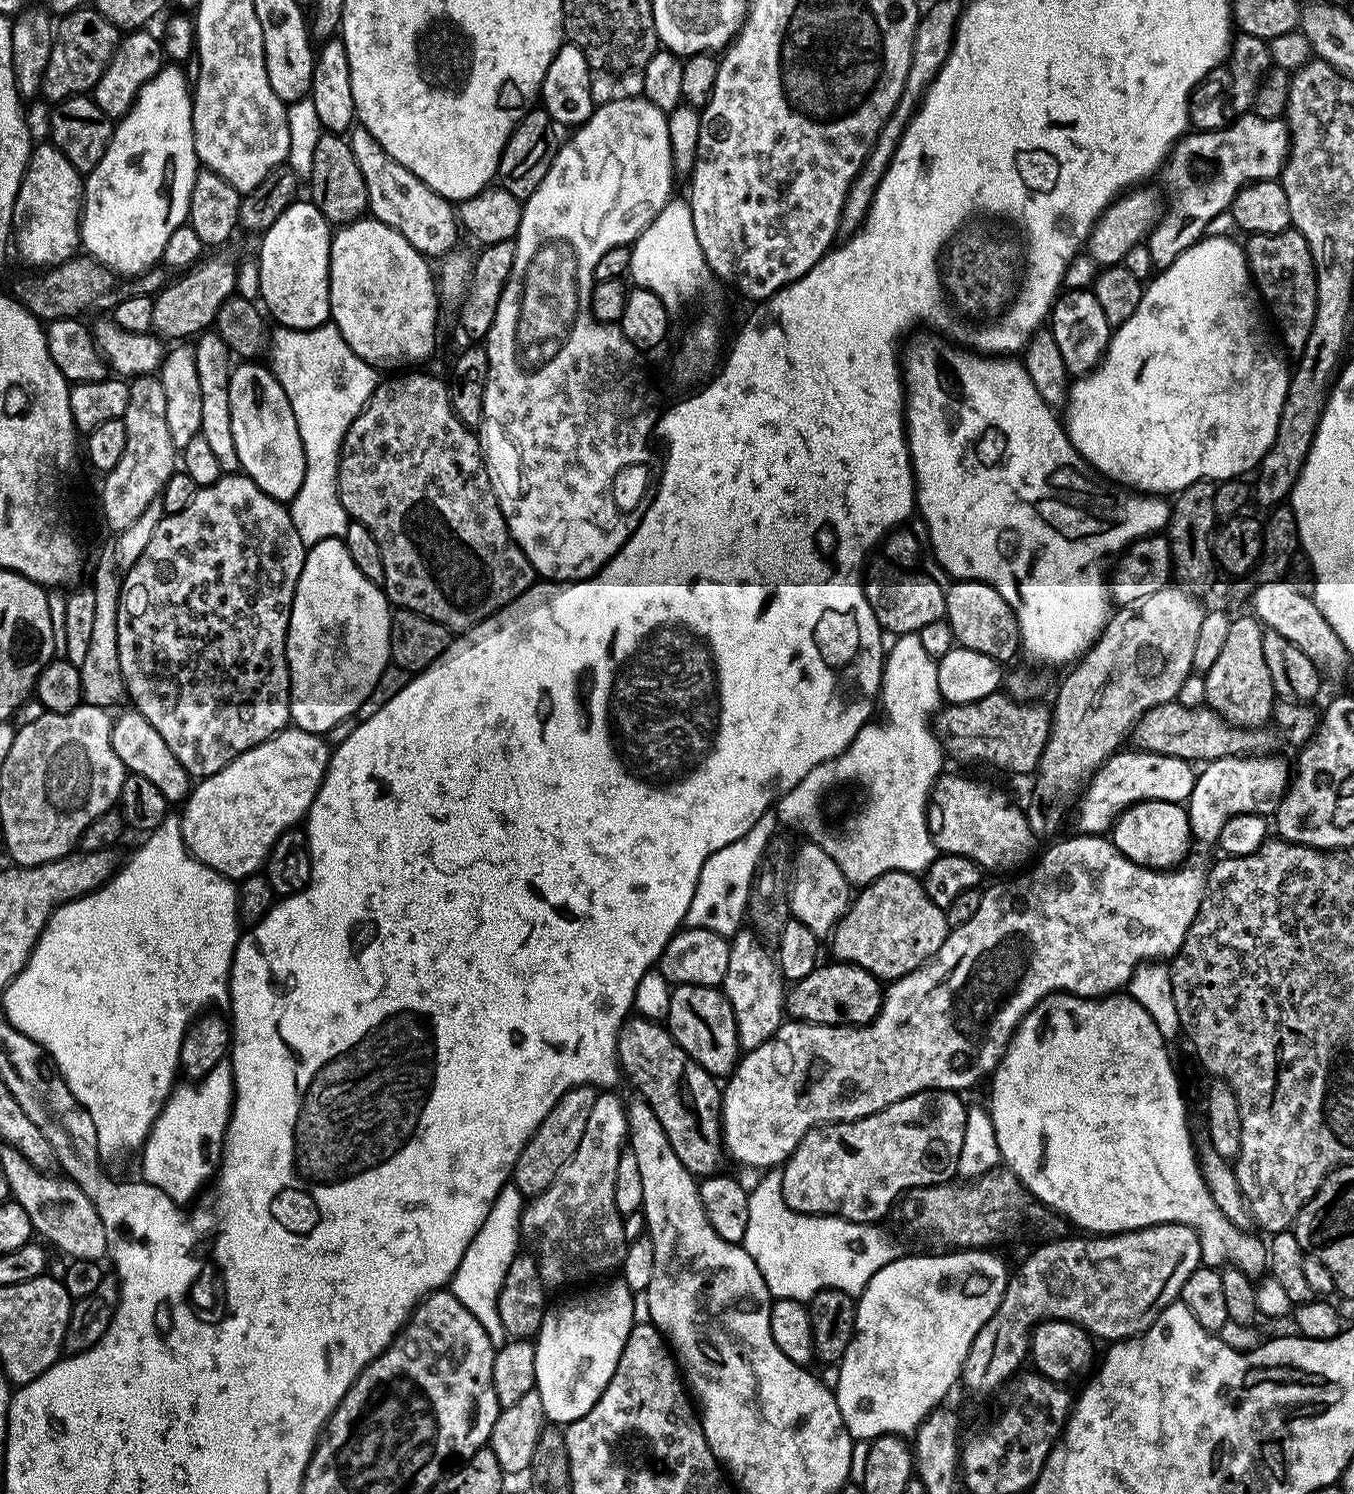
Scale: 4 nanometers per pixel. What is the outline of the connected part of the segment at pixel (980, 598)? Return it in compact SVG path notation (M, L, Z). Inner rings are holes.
M956 580L952 585L947 585L944 597L944 615L954 630L959 647L989 655L999 662L1006 662L1015 652L1021 651L1022 637L1014 610L1008 605L1006 598L1002 598L1002 594L994 590L994 586L983 584L980 580Z

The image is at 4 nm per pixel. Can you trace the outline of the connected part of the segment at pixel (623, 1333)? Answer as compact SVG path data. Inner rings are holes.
M616 1282L597 1292L588 1292L585 1296L576 1296L573 1300L566 1301L556 1313L552 1313L552 1310L545 1311L540 1331L534 1337L534 1391L542 1398L544 1415L553 1425L567 1426L585 1416L606 1390L610 1378L614 1378L618 1358L622 1358L622 1350L626 1346L626 1338L638 1320L636 1300L637 1297L623 1282Z

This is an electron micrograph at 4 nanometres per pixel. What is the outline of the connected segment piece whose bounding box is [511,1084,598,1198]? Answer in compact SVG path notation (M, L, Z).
M583 1084L577 1088L571 1088L542 1118L536 1133L526 1142L522 1154L518 1154L518 1162L512 1171L511 1183L525 1198L531 1198L542 1194L558 1178L558 1170L574 1158L574 1150L578 1150L578 1142L582 1142L582 1134L586 1134L586 1121L590 1119L590 1110L594 1110L594 1102L598 1095L597 1089L590 1084Z

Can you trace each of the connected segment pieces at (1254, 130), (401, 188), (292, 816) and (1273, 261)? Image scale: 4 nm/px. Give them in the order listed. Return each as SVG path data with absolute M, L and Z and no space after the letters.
M1251 114L1237 116L1227 128L1215 128L1212 132L1192 130L1180 137L1168 153L1162 168L1162 177L1172 187L1172 197L1166 200L1166 207L1160 221L1152 227L1148 235L1146 247L1153 265L1163 270L1178 258L1190 246L1207 233L1210 222L1216 215L1229 211L1232 199L1241 188L1249 182L1257 180L1274 180L1284 170L1284 161L1288 159L1288 126L1283 119L1267 120Z
M359 126L353 127L346 136L350 150L354 150L354 162L358 162L358 170L362 170L362 178L366 178L366 194L368 195L368 212L386 226L398 230L414 250L418 250L426 258L443 258L446 253L457 247L462 225L458 219L457 209L453 201L439 196L426 182L419 180L406 166L394 162L382 146L370 134L370 130Z
M289 726L266 742L244 751L222 770L203 777L189 793L183 805L184 812L180 814L180 828L188 851L196 860L234 882L255 875L265 865L268 852L277 838L307 817L324 781L331 753L331 747L319 733Z
M1289 230L1278 234L1252 234L1247 237L1248 244L1243 245L1244 255L1248 257L1248 270L1252 274L1252 283L1267 311L1280 319L1280 336L1284 339L1283 347L1289 353L1298 354L1306 346L1306 338L1310 338L1310 330L1316 321L1316 271L1310 254L1310 246L1306 246L1306 238L1300 232Z

